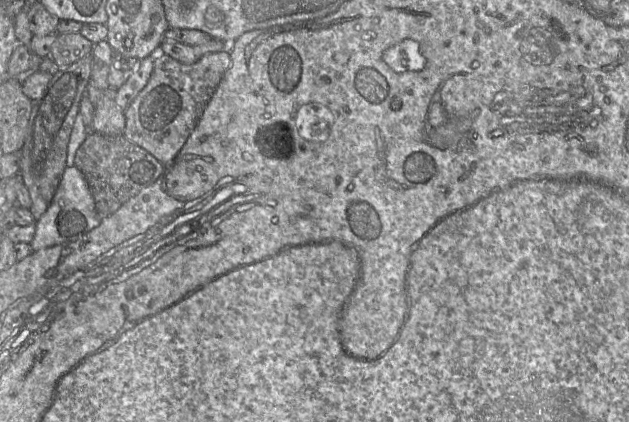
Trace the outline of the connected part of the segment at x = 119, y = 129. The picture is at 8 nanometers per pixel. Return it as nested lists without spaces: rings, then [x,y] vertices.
[[[104,95],[102,100],[95,105],[91,124],[92,132],[118,136],[123,134],[125,124],[124,110],[111,97]]]

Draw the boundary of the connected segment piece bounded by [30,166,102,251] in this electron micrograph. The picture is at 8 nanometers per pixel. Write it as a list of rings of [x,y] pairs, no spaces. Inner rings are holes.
[[[67,166],[58,189],[46,212],[36,220],[31,246],[34,251],[76,241],[101,223],[95,201],[83,173],[75,166]]]

